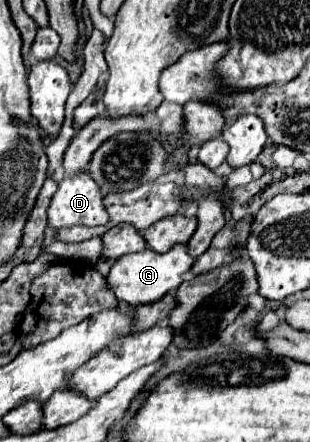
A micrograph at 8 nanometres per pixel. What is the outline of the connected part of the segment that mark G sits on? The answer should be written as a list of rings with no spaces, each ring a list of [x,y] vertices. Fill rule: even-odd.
[[[176,244],[166,254],[158,254],[158,252],[150,250],[150,248],[146,248],[142,252],[126,254],[122,258],[118,258],[114,262],[114,266],[110,268],[110,274],[108,274],[106,282],[114,290],[116,298],[126,306],[138,306],[138,304],[144,304],[144,302],[156,302],[164,294],[174,292],[184,282],[184,278],[188,276],[194,262],[196,260],[190,256],[188,244]]]

